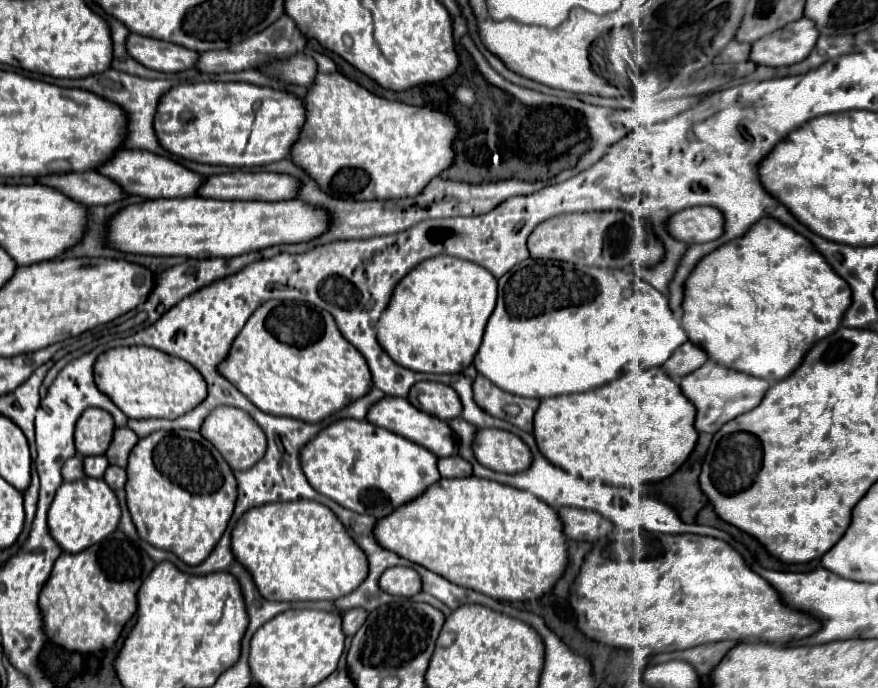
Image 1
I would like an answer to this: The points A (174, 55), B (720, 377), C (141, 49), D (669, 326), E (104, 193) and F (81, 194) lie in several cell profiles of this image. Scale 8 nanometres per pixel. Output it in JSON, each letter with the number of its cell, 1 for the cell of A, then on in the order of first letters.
{"A":1,"B":2,"C":1,"D":3,"E":4,"F":4}

